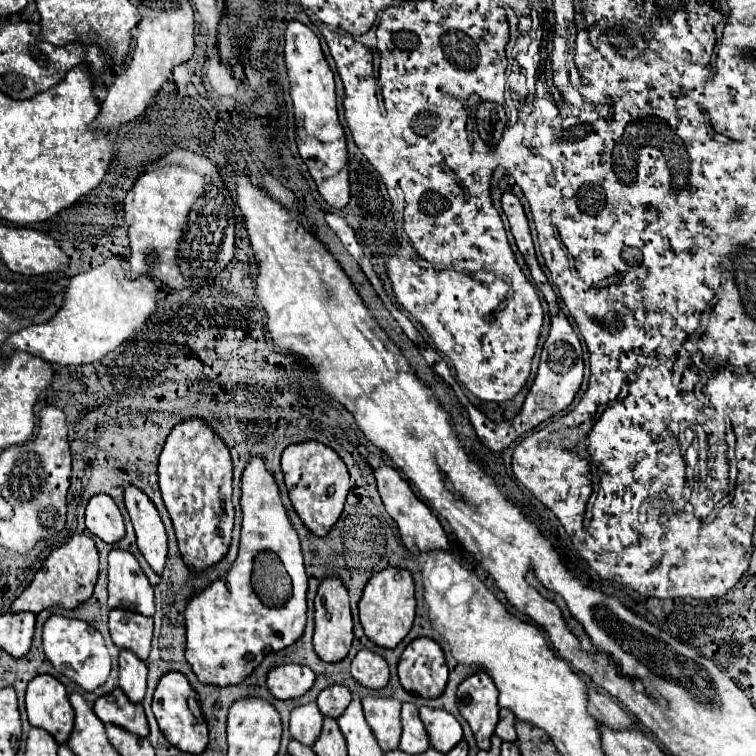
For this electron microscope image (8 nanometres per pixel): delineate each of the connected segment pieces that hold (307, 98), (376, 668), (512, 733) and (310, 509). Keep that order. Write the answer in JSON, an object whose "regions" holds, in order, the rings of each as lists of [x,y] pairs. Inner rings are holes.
{"regions":[[[[288,21],[284,33],[284,61],[290,77],[290,97],[296,119],[296,145],[302,161],[308,167],[322,199],[336,209],[342,209],[350,199],[348,155],[342,125],[338,121],[334,75],[324,59],[318,37],[300,21]]],[[[362,649],[358,651],[358,655],[352,659],[352,677],[362,685],[362,687],[368,687],[368,689],[382,689],[388,685],[388,663],[368,651],[368,649]]],[[[500,709],[500,721],[498,721],[498,725],[496,725],[496,735],[498,735],[502,741],[514,743],[514,741],[516,741],[516,729],[514,729],[514,723],[516,723],[516,719],[514,719],[512,711]]],[[[306,441],[306,443],[286,447],[282,455],[282,473],[284,473],[288,497],[292,501],[294,511],[300,515],[302,523],[316,537],[328,535],[328,531],[340,519],[348,489],[350,489],[350,483],[348,483],[350,475],[344,461],[330,447],[318,441]]]]}

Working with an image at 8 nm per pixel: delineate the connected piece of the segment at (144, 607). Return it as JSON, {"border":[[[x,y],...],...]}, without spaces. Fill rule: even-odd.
{"border":[[[114,549],[108,555],[108,563],[108,607],[154,617],[154,589],[144,577],[136,557],[128,551]]]}

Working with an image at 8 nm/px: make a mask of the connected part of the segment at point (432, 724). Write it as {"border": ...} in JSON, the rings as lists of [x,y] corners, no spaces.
{"border":[[[420,707],[420,719],[430,737],[430,745],[436,751],[448,753],[462,741],[462,727],[448,711]]]}

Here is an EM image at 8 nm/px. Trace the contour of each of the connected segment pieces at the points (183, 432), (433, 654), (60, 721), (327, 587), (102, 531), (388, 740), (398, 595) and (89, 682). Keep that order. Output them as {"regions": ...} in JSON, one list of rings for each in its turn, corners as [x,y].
{"regions":[[[[186,419],[172,429],[168,435],[164,449],[160,453],[158,463],[158,483],[164,505],[172,517],[176,539],[180,547],[180,555],[188,567],[196,573],[202,573],[216,563],[220,563],[232,541],[232,525],[234,525],[234,507],[232,507],[232,459],[224,441],[204,423],[196,419]]],[[[428,637],[414,639],[400,657],[398,677],[408,693],[422,699],[440,697],[448,679],[448,667],[440,645]]],[[[50,675],[34,677],[26,691],[26,711],[32,727],[48,731],[60,745],[66,743],[74,727],[74,711],[60,681]]],[[[326,579],[316,595],[314,601],[316,609],[316,627],[314,627],[314,651],[326,663],[342,661],[352,645],[352,615],[348,603],[348,591],[340,579]]],[[[94,495],[86,507],[86,527],[104,543],[118,543],[124,537],[124,521],[110,495]]],[[[366,697],[362,699],[366,721],[376,735],[382,751],[394,751],[400,743],[400,701],[388,697]]],[[[388,567],[380,571],[380,575],[374,575],[368,581],[368,587],[364,587],[362,599],[358,603],[358,617],[364,627],[364,635],[376,643],[378,647],[394,649],[410,631],[412,621],[414,621],[414,609],[416,609],[416,599],[414,599],[414,581],[412,575],[406,569],[394,569]]],[[[52,615],[44,623],[44,653],[46,659],[54,665],[56,671],[60,671],[64,677],[80,685],[84,691],[94,691],[102,687],[108,681],[110,675],[110,653],[106,649],[106,643],[94,627],[88,627],[88,623],[78,619],[68,619],[62,615]]]]}

